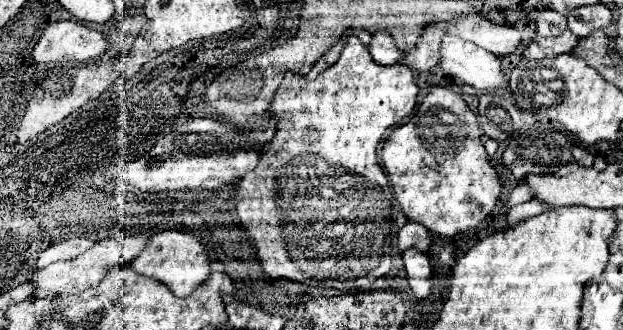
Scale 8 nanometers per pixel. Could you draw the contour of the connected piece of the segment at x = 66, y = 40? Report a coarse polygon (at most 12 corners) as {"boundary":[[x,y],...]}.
{"boundary":[[78,22],[42,32],[36,62],[84,64],[104,56],[110,40]]}

